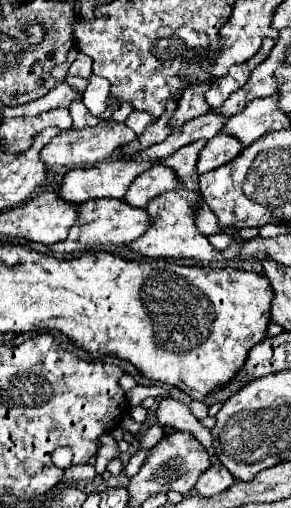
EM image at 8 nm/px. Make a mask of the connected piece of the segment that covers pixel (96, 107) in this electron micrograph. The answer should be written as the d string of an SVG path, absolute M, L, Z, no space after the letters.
M92 76L88 82L88 88L84 92L84 104L88 106L88 110L98 116L106 110L106 98L110 92L110 82L106 78L100 76Z

